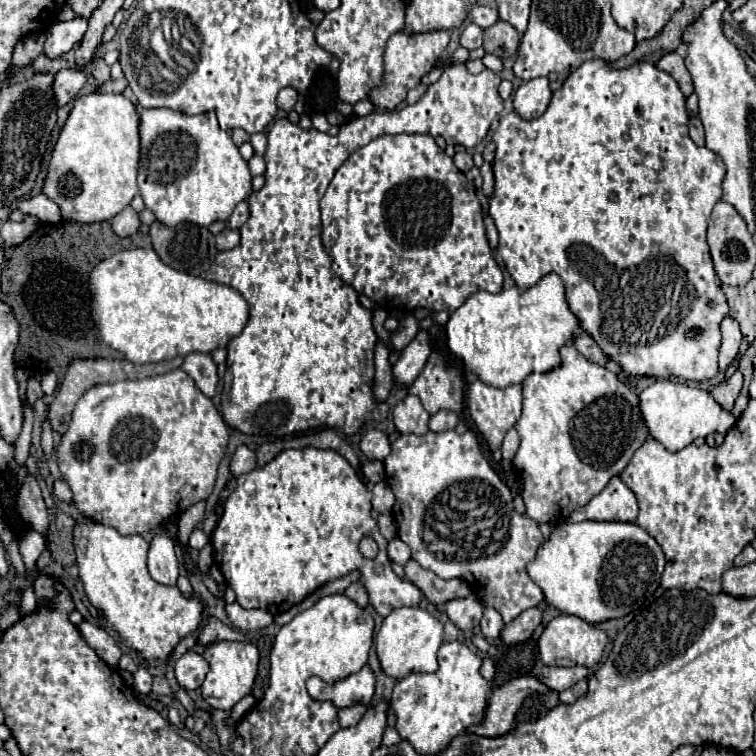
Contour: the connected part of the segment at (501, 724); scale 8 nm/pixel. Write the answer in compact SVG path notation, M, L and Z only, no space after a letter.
M524 674L520 678L514 678L492 692L484 720L472 728L468 728L474 734L480 736L502 736L512 730L514 726L514 714L526 700L526 696L532 694L534 688L548 688L544 682L540 682L534 674Z

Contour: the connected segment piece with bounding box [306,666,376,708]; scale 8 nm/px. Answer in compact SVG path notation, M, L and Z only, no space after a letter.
M364 666L360 672L334 682L334 684L326 684L324 680L312 676L306 682L306 688L310 692L312 698L316 700L330 700L334 702L338 708L346 708L346 706L354 706L356 702L368 706L372 702L374 696L374 674L368 666Z

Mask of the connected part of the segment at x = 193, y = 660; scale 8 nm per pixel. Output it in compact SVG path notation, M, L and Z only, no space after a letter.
M188 650L178 662L176 662L176 680L186 690L196 690L204 682L204 676L208 672L208 662L202 654Z

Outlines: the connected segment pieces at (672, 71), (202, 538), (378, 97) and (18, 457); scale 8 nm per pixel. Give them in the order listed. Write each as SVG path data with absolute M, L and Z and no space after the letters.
M668 52L666 56L660 58L660 62L658 62L656 66L658 66L660 70L668 72L668 74L678 82L678 86L680 86L680 90L682 90L682 94L684 94L686 98L694 92L694 84L692 84L690 72L688 72L688 68L686 68L686 64L684 64L684 58L682 58L680 54Z
M194 528L194 532L190 534L188 544L190 544L192 548L196 548L196 550L202 550L202 548L208 544L208 536L206 536L200 528Z
M436 30L436 32L426 32L426 34L404 34L404 32L392 34L384 48L384 78L380 86L370 90L370 102L386 110L392 110L400 102L404 102L408 90L416 88L420 78L438 62L448 42L450 42L448 30Z
M26 404L24 406L24 428L16 440L16 454L14 454L14 460L20 466L26 464L26 458L30 452L30 438L32 438L32 408L30 408L30 404Z

